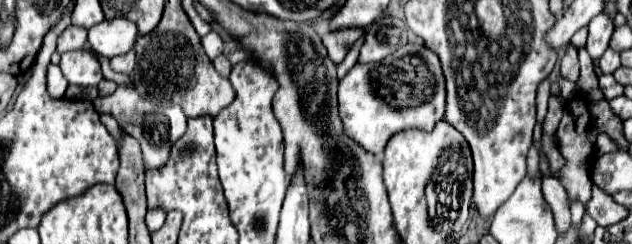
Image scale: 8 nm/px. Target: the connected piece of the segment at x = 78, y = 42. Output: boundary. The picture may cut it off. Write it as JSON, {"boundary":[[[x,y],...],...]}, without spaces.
{"boundary":[[[70,25],[60,37],[58,37],[58,53],[66,53],[70,49],[82,49],[86,43],[86,29]]]}

